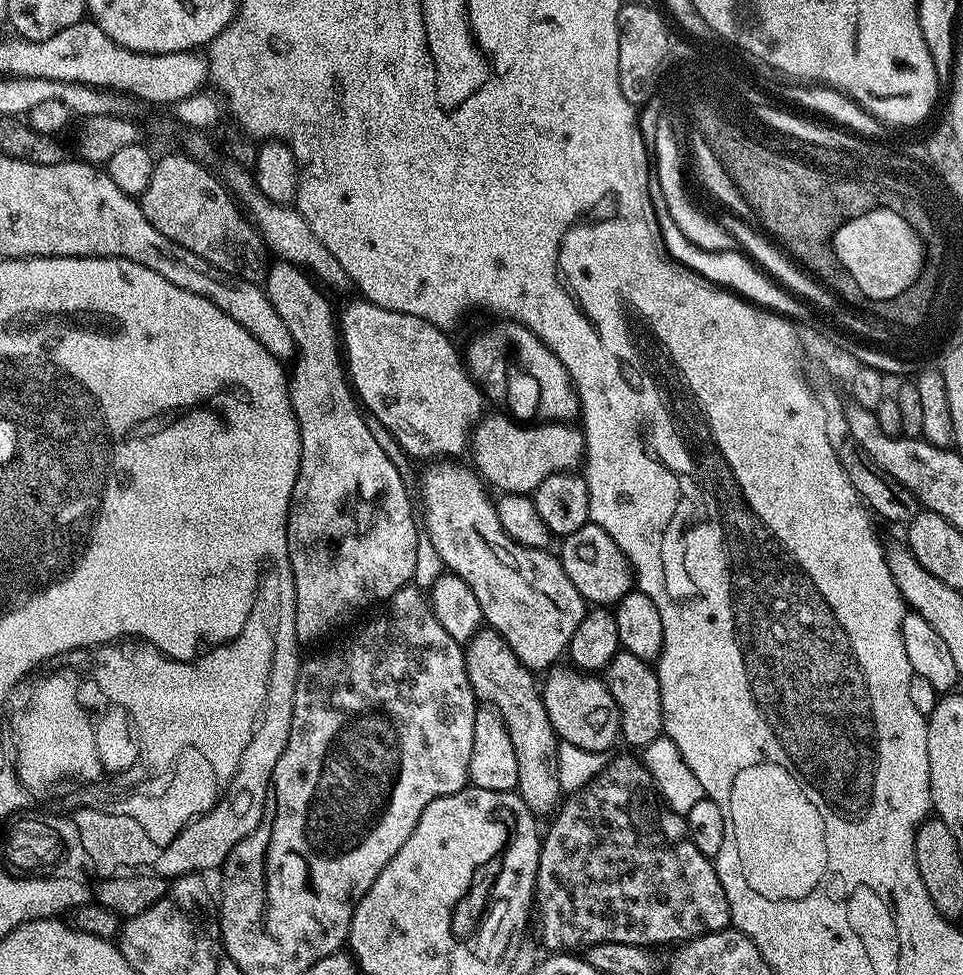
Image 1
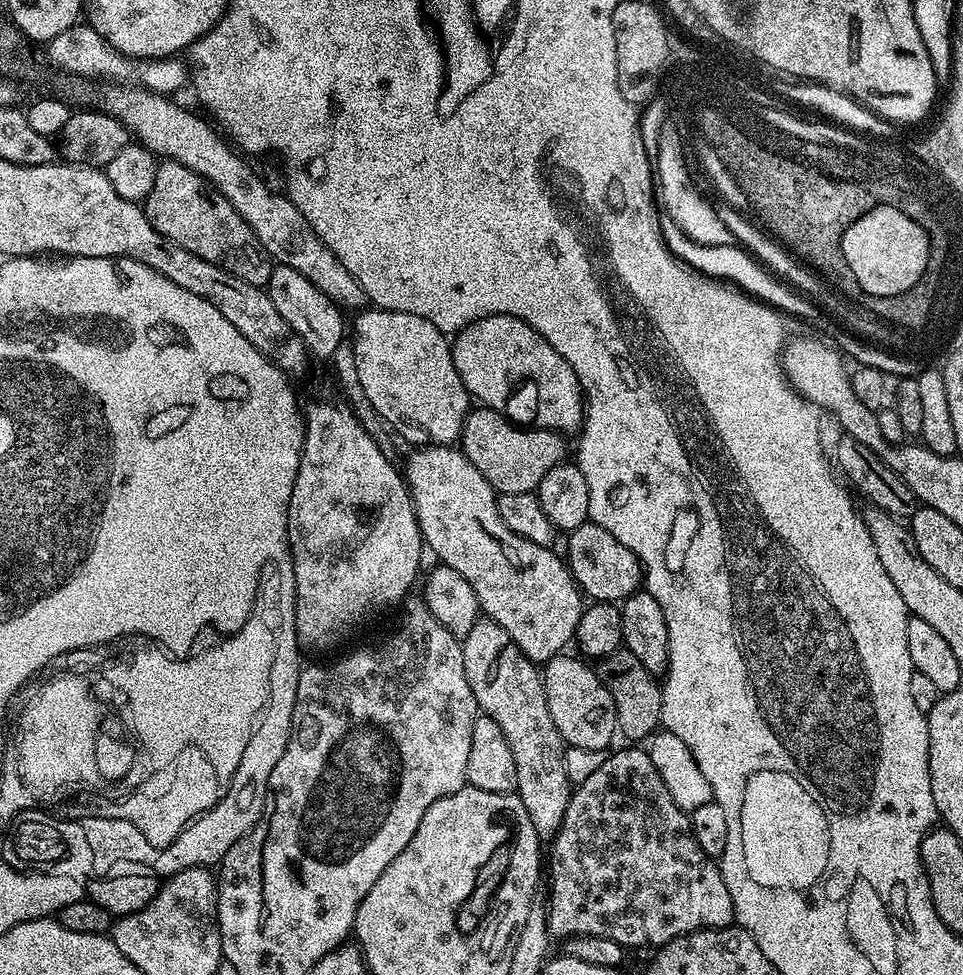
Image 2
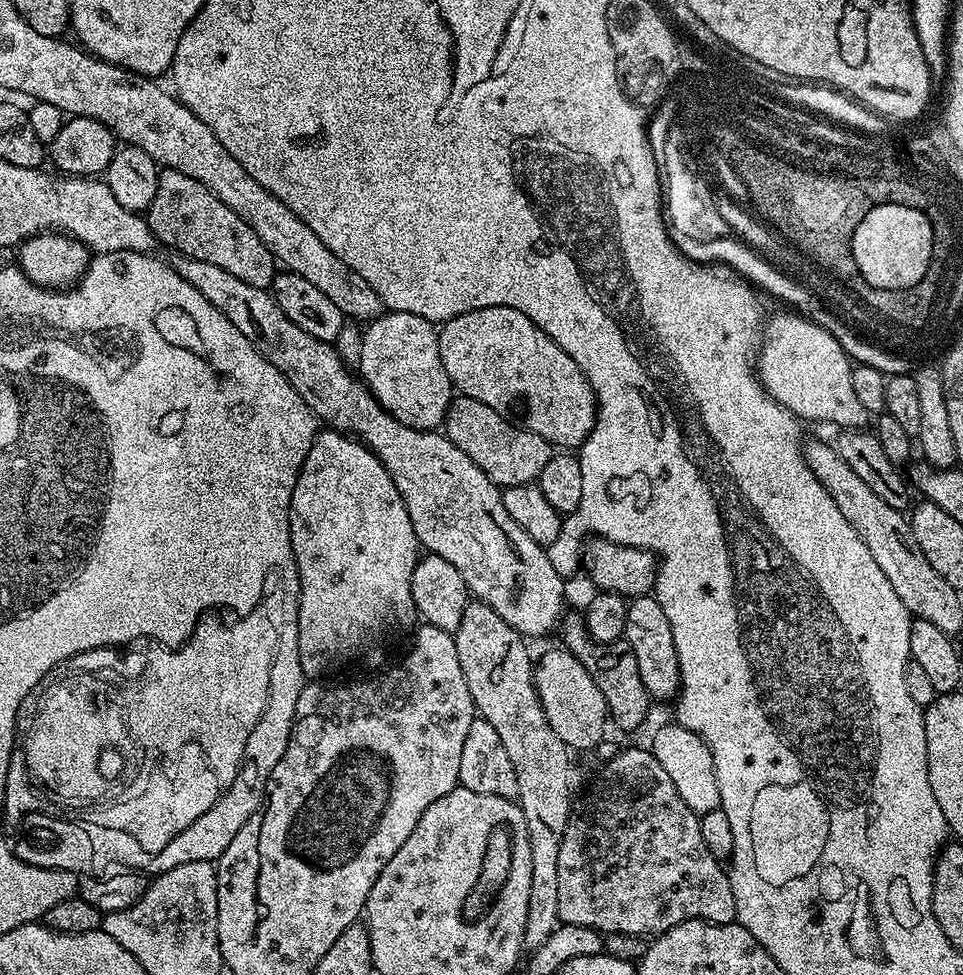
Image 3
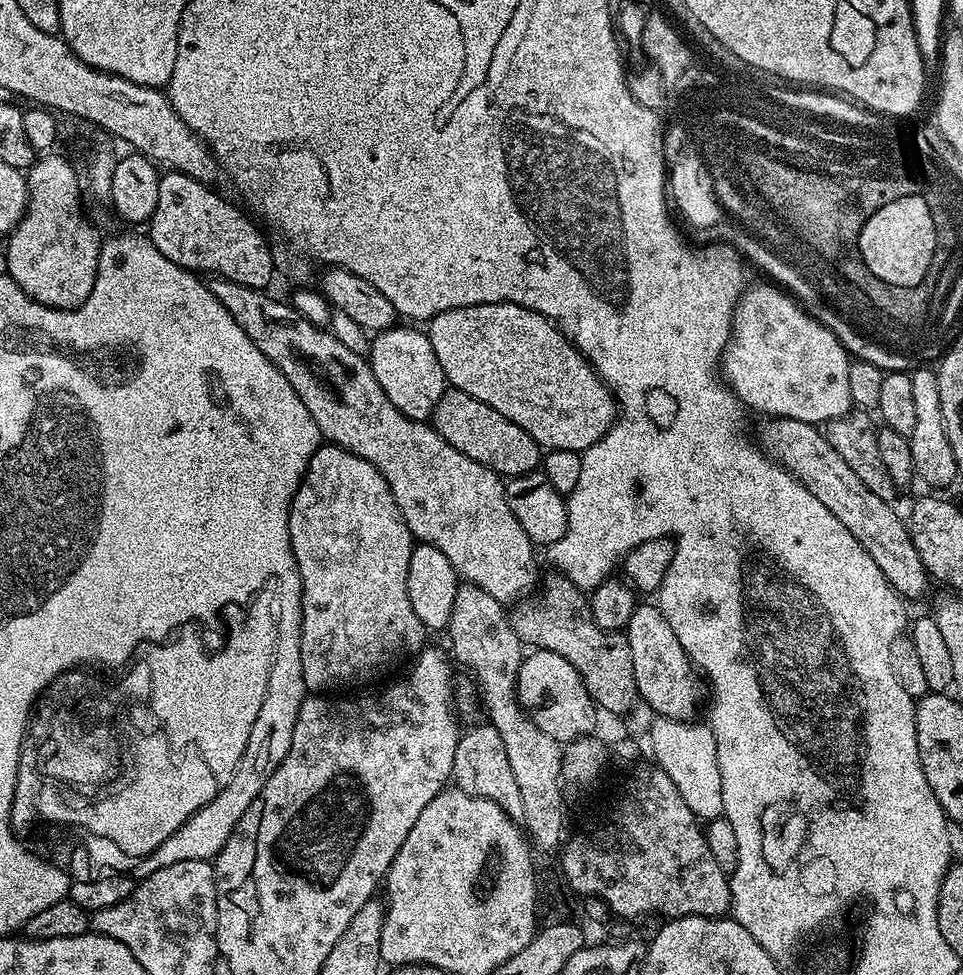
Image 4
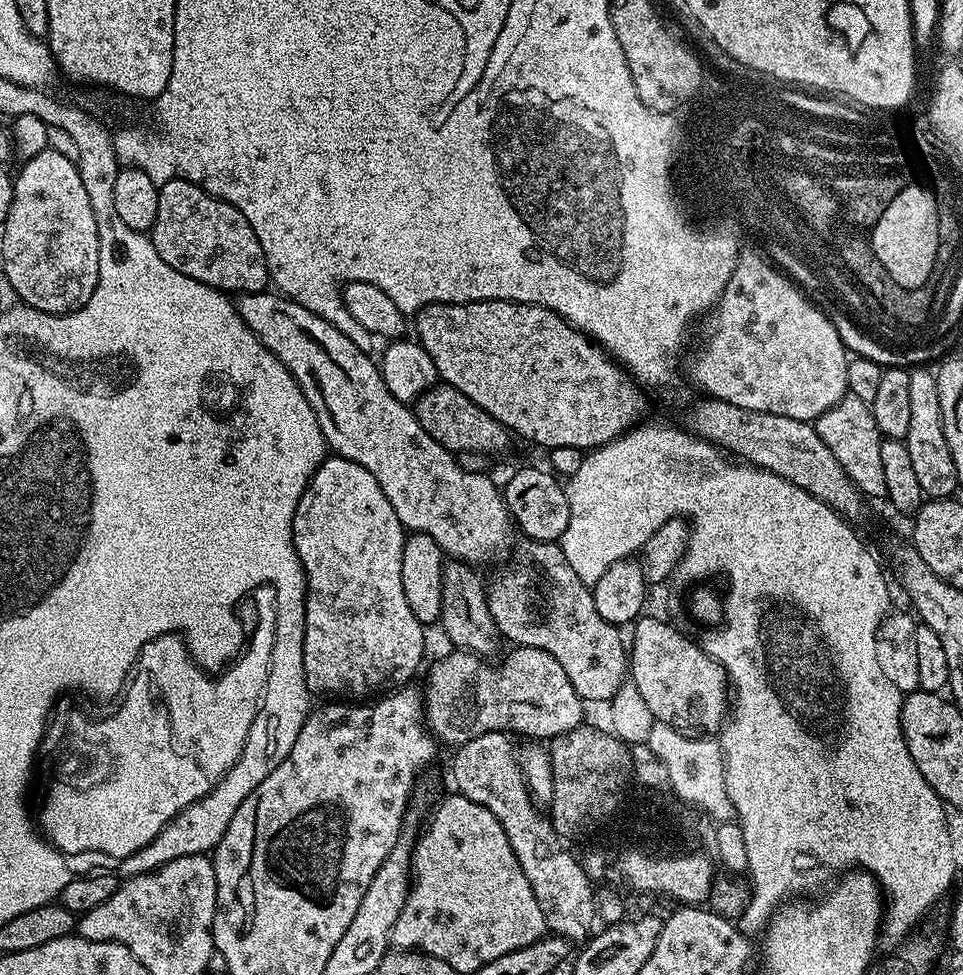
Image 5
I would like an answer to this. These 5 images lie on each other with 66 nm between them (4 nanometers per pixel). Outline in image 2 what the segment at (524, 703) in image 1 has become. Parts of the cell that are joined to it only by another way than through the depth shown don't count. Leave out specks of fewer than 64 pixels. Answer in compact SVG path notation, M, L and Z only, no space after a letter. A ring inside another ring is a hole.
M487 618L477 620L470 634L463 636L462 662L466 666L466 682L470 682L470 690L474 690L477 709L502 726L502 734L506 734L506 746L510 746L510 754L514 754L514 770L518 770L515 795L519 796L522 806L526 806L526 814L530 814L530 822L534 822L534 830L541 841L551 841L562 826L562 818L566 814L573 789L564 769L566 745L558 734L558 726L554 726L554 718L546 702L541 669L533 660L526 658L518 646L514 646L510 634L506 634L498 622Z

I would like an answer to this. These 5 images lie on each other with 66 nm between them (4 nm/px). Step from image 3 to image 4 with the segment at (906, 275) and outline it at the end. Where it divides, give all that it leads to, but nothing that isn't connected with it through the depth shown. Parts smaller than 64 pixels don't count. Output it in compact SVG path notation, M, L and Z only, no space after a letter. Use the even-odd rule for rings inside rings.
M903 200L875 216L864 231L864 257L879 276L896 284L915 284L924 274L930 258L926 209L920 200Z

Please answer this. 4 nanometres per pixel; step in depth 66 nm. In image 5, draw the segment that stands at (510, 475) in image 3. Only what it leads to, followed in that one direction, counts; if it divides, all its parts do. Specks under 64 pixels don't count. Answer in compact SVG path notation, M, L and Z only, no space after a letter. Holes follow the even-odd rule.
M437 382L423 392L414 402L414 411L422 430L434 438L443 448L453 454L460 452L504 452L508 448L510 433L503 428L493 416L486 414L482 406L470 402L466 394L462 394L454 386Z

